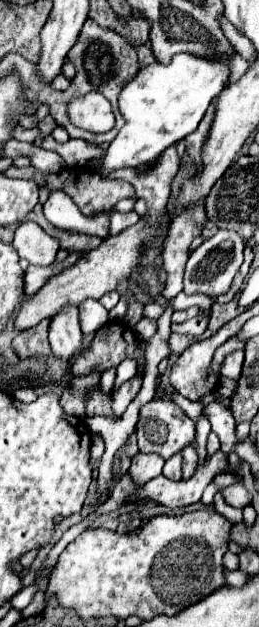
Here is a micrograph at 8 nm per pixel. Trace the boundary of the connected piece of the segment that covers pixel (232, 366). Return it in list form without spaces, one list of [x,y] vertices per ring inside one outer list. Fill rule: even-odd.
[[[235,351],[225,357],[221,365],[221,375],[229,379],[239,379],[241,377],[241,365],[243,365],[243,351]]]

